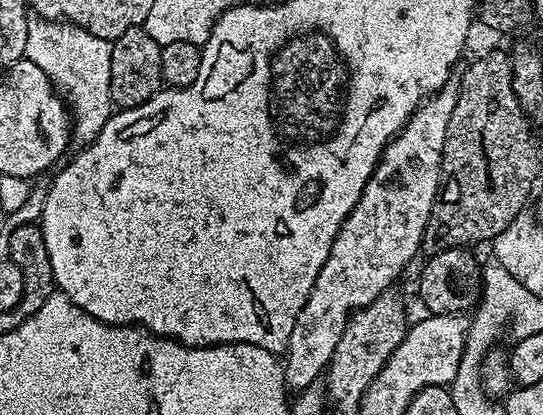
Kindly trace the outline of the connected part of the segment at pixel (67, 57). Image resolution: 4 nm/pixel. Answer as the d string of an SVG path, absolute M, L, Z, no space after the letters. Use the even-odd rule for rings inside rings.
M39 16L31 17L25 42L25 59L30 60L48 75L59 93L68 97L72 117L72 136L80 144L87 144L98 137L100 130L107 124L114 110L111 98L112 42L88 33L69 21L46 20Z

